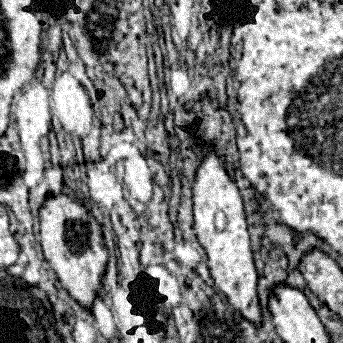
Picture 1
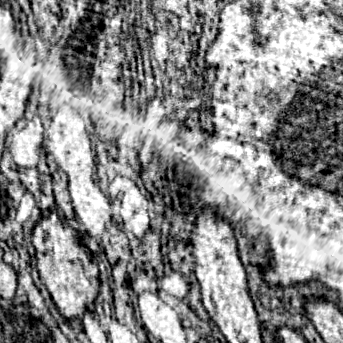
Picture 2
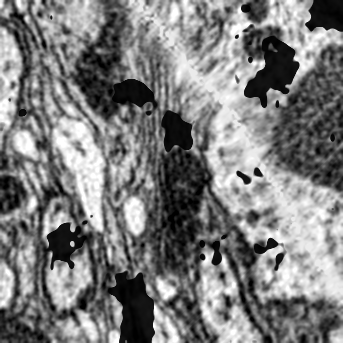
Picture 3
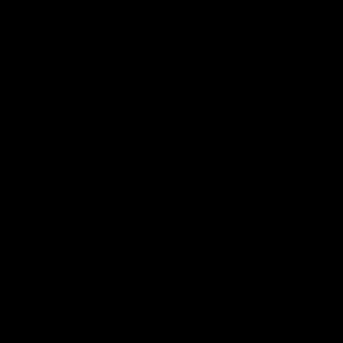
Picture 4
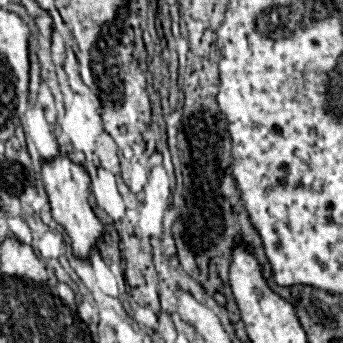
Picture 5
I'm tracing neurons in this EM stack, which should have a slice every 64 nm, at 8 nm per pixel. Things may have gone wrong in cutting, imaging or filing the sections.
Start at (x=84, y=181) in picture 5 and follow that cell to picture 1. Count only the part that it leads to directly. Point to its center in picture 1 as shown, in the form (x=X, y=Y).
(x=73, y=242)

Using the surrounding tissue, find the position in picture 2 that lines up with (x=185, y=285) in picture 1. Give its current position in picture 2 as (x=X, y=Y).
(x=181, y=317)

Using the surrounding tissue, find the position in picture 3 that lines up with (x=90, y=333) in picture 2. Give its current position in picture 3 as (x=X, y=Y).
(x=87, y=338)

